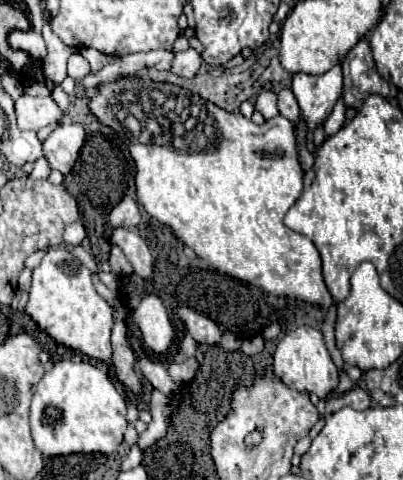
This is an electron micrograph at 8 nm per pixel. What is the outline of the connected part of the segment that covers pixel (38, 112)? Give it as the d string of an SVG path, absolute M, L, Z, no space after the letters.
M20 96L16 100L16 116L20 130L40 130L48 124L62 124L64 112L52 100L52 96Z

